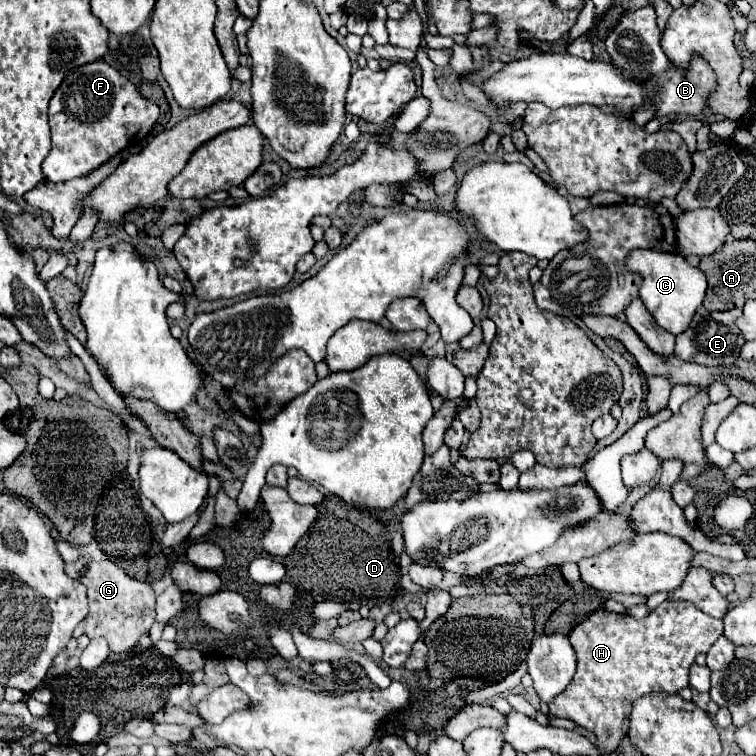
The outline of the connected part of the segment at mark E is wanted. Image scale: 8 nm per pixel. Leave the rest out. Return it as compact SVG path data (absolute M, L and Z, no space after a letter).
M700 308L694 314L692 324L684 330L684 334L676 336L674 354L686 362L696 362L704 366L732 366L738 360L742 344L744 344L744 338L740 330L736 330L736 324L734 324L734 318L738 318L740 314L742 314L740 310L706 312L704 308Z

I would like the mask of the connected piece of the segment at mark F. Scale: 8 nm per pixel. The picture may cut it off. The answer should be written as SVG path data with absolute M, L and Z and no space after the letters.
M104 60L82 66L66 76L50 100L52 150L42 162L44 178L50 182L68 182L86 176L126 146L146 138L156 120L158 106L142 98L136 86L120 76L116 68Z

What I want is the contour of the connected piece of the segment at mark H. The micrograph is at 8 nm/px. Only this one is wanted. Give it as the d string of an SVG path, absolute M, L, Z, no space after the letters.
M662 602L644 620L634 620L628 614L612 614L600 610L592 614L586 622L578 624L568 636L578 658L578 668L568 688L548 704L550 714L574 720L576 724L594 732L596 744L602 750L612 752L616 750L620 738L628 732L628 716L632 710L632 702L650 692L676 694L678 690L686 688L690 664L700 652L708 652L720 634L722 634L722 620L704 614L690 602Z

